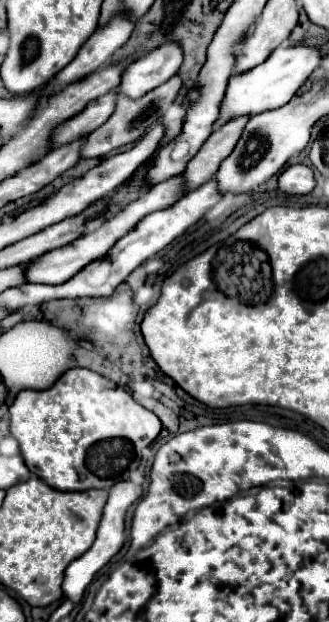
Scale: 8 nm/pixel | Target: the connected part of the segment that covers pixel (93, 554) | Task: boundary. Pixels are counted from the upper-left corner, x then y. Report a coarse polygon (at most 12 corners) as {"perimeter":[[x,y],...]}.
{"perimeter":[[120,481],[110,497],[94,545],[74,559],[64,595],[78,603],[94,575],[124,547],[128,507],[142,487]]}

